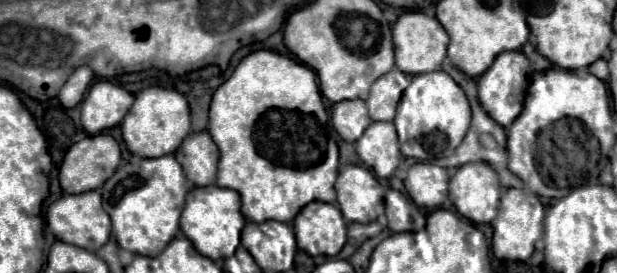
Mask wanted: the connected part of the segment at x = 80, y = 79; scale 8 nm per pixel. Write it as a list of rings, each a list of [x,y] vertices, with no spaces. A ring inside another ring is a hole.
[[[78,67],[78,69],[68,77],[68,81],[64,83],[64,87],[62,87],[60,93],[58,93],[58,99],[60,99],[62,107],[70,109],[70,107],[78,105],[78,103],[82,101],[84,93],[86,93],[86,89],[90,87],[92,79],[94,79],[94,75],[92,75],[92,71],[90,71],[88,67]]]

